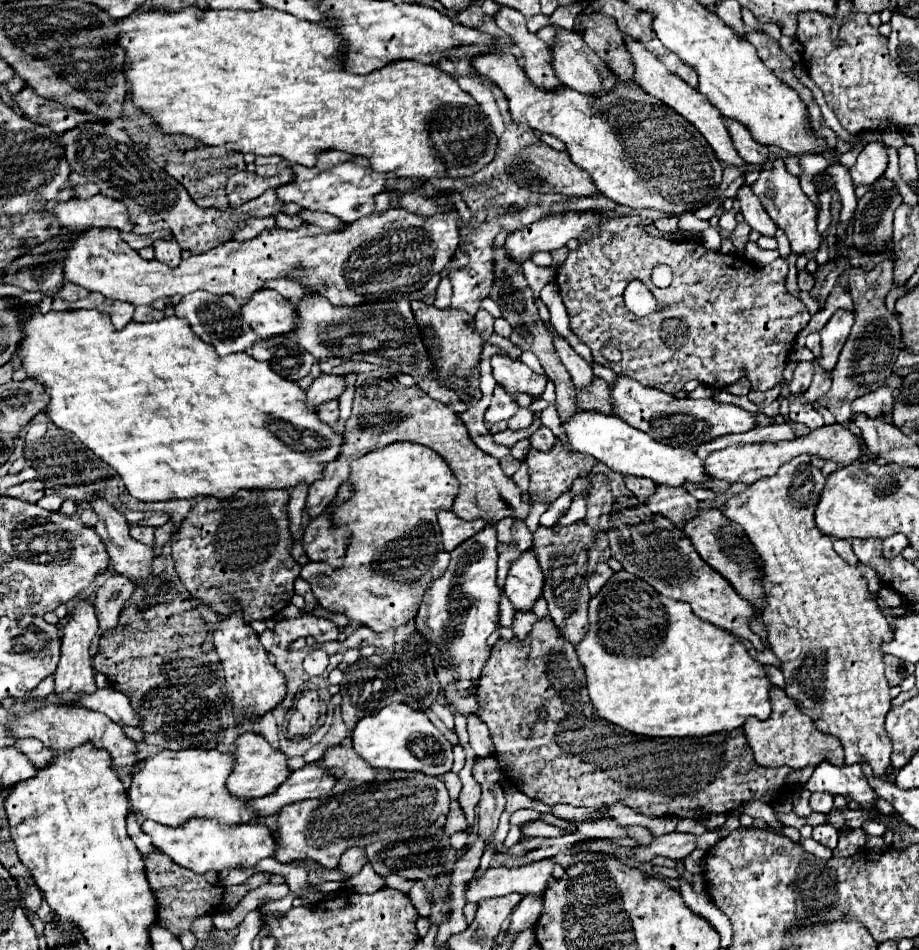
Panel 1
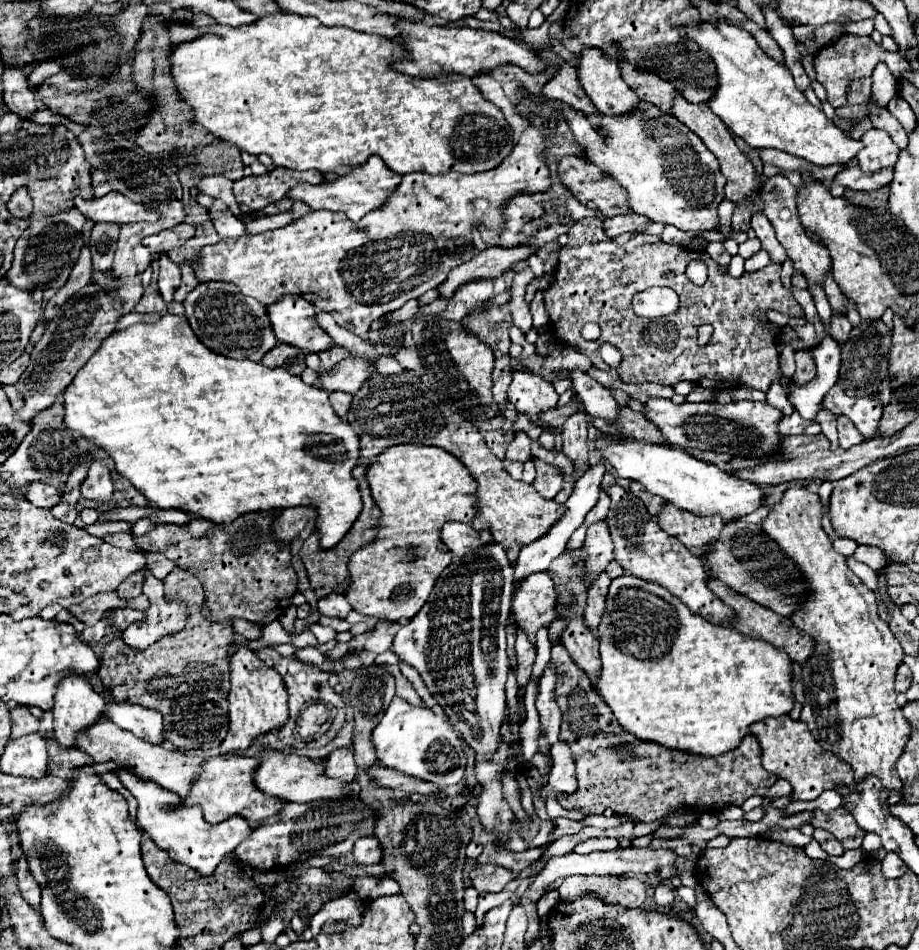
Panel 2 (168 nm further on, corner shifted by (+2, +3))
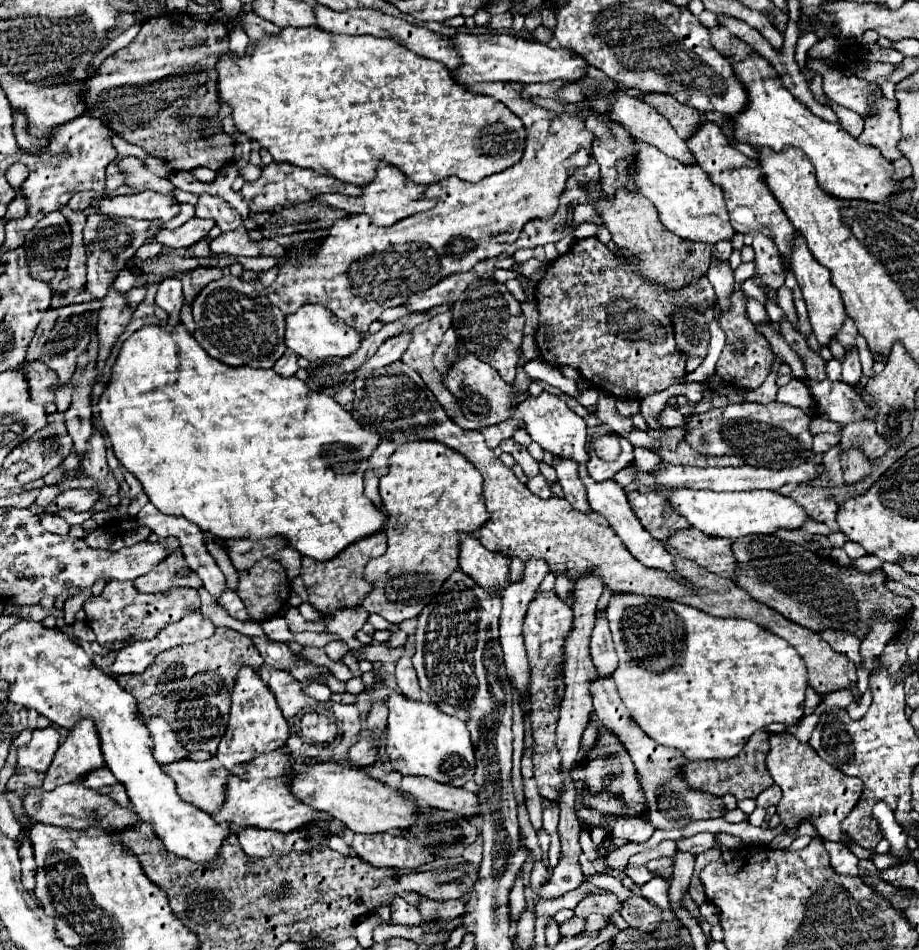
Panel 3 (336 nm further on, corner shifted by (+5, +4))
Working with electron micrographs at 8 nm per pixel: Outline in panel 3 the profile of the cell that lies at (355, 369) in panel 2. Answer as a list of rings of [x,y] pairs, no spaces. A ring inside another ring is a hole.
[[[401,332],[401,334],[397,334],[397,336],[387,338],[387,340],[379,346],[377,354],[375,354],[371,360],[367,360],[367,364],[363,366],[363,372],[359,372],[359,376],[367,376],[367,374],[371,374],[373,370],[379,370],[379,368],[389,366],[389,364],[393,364],[393,362],[399,362],[401,356],[405,354],[407,346],[409,346],[409,340],[411,340],[411,332]]]

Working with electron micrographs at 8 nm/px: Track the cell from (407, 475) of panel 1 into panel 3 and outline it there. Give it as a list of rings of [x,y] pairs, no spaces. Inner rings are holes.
[[[415,440],[397,448],[391,456],[391,472],[381,478],[381,498],[389,514],[387,520],[387,552],[371,560],[365,568],[367,580],[373,582],[373,592],[363,602],[369,614],[379,614],[391,624],[401,624],[407,618],[417,618],[429,600],[439,594],[443,582],[459,568],[459,532],[461,528],[473,528],[477,532],[489,518],[485,508],[481,472],[457,450],[435,442],[435,440]]]

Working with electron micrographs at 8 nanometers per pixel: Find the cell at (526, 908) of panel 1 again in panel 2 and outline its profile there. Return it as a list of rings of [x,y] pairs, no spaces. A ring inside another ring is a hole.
[[[548,891],[544,893],[538,901],[536,901],[536,911],[538,911],[538,917],[546,917],[550,913],[550,909],[560,901],[558,897],[558,891]]]

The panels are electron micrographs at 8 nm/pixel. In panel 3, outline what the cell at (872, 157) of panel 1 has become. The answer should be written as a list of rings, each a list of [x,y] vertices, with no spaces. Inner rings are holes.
[[[871,90],[869,96],[873,100],[871,114],[865,118],[865,130],[861,132],[857,140],[859,144],[869,144],[869,146],[879,148],[883,158],[893,162],[903,156],[897,148],[901,140],[897,100],[885,98],[881,90]]]

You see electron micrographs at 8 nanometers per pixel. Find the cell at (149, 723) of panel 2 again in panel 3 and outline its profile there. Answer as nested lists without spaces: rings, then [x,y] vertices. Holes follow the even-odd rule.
[[[149,718],[147,728],[153,738],[153,756],[161,766],[187,760],[189,750],[177,740],[175,732],[163,718]]]

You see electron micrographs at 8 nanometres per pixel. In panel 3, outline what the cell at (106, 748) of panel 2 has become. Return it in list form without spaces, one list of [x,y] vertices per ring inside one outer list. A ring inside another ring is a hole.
[[[215,756],[203,762],[175,762],[163,766],[163,770],[175,780],[177,792],[185,802],[201,808],[211,816],[223,804],[229,772],[221,766],[221,762]]]

